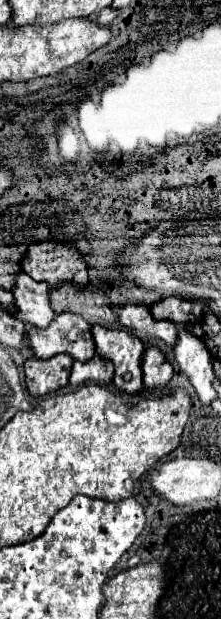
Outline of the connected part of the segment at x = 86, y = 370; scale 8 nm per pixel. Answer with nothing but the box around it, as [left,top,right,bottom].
[70,355,114,387]

